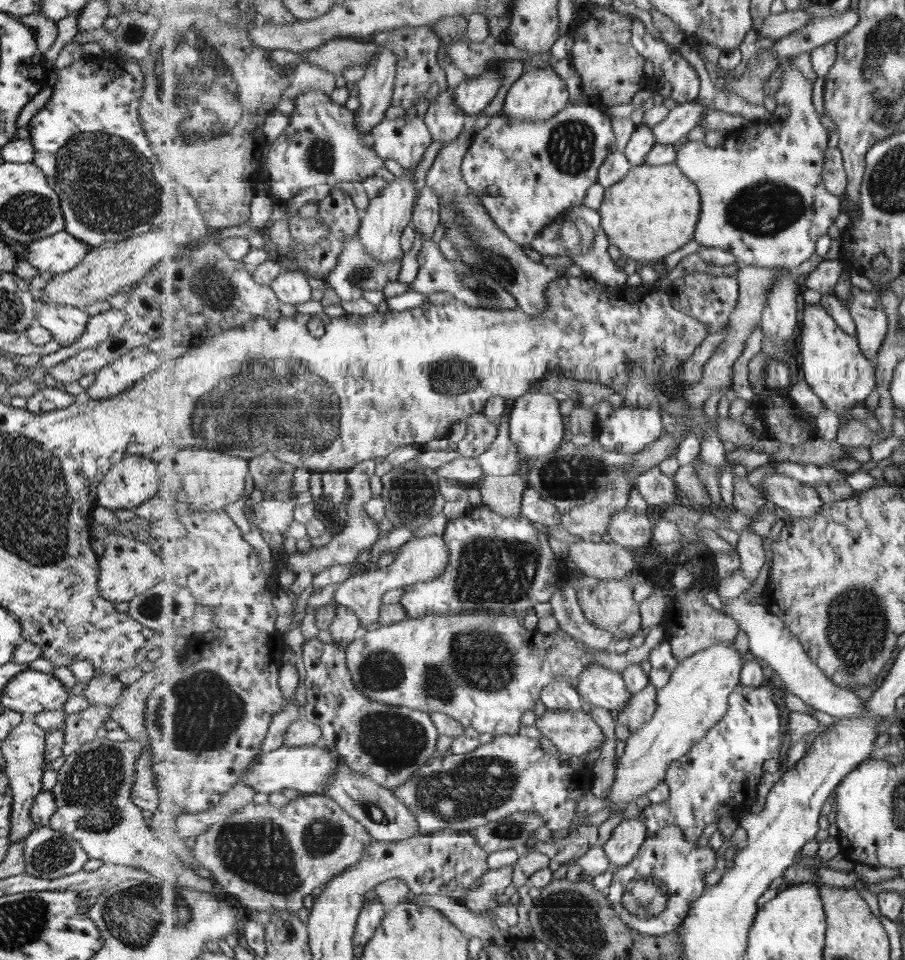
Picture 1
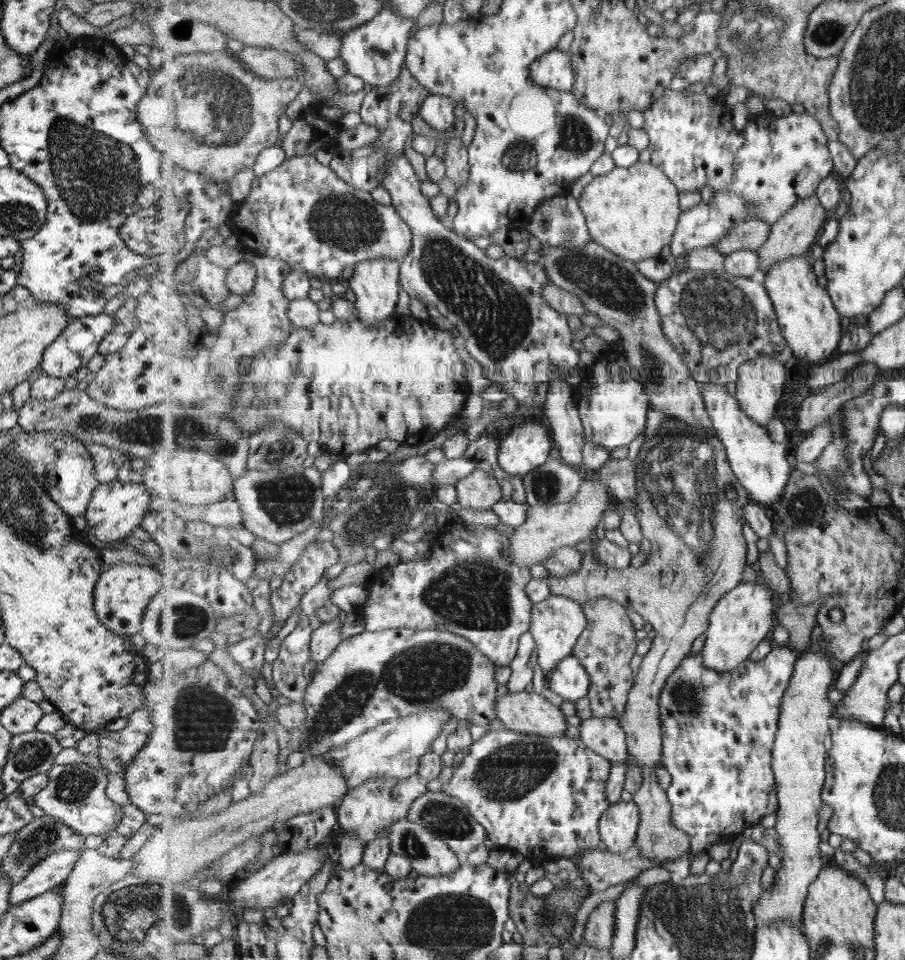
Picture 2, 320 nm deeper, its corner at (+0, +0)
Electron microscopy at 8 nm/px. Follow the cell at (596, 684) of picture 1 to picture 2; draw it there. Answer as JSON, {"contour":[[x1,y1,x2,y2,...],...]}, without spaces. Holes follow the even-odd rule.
{"contour":[[567,655,550,674,553,693,571,703,587,698,591,692,591,677,575,655]]}

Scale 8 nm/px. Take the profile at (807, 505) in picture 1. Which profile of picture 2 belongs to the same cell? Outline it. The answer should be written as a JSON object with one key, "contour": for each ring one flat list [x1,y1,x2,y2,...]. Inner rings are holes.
{"contour":[[724,381,704,383,702,395,718,438,722,441,729,462,742,482,741,484,745,486,751,502,767,508,775,505,780,498,783,498,792,473,785,445,769,438,767,428,749,418,749,415,739,408,737,398,733,394,729,394]]}

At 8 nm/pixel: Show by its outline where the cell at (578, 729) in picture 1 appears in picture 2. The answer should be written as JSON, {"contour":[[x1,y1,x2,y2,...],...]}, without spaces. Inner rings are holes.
{"contour":[[534,691,499,696,498,712,505,728,519,733,563,738,567,732,567,718,561,708]]}

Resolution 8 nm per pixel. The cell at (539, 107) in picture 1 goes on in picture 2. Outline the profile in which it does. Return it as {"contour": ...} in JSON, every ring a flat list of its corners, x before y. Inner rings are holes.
{"contour":[[558,48,538,58,531,65,530,75,537,84,560,91,571,91,576,79,570,55]]}

